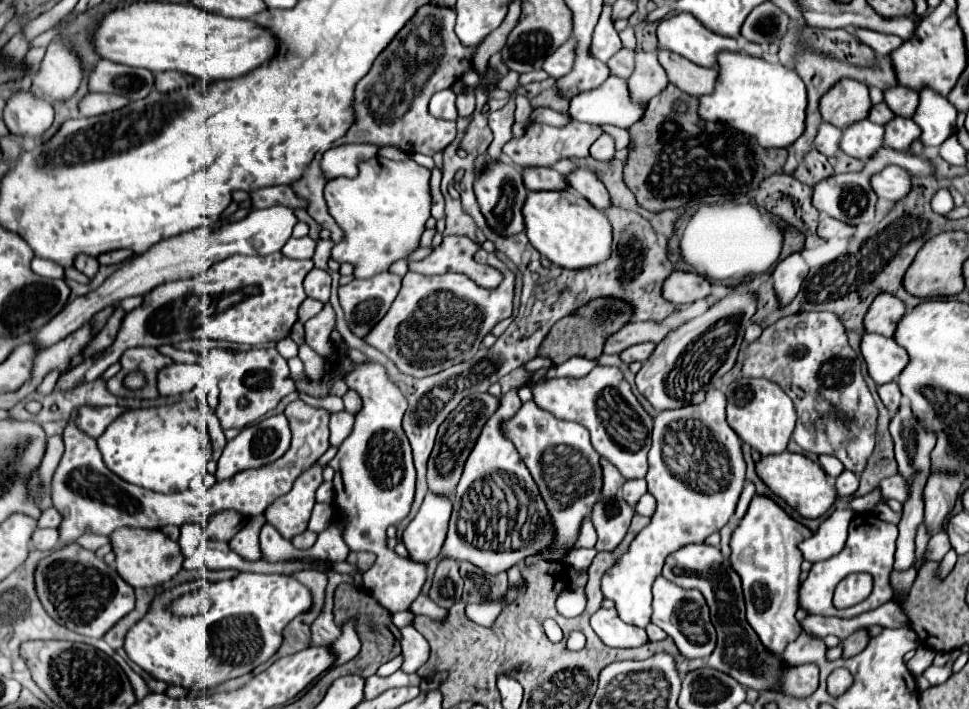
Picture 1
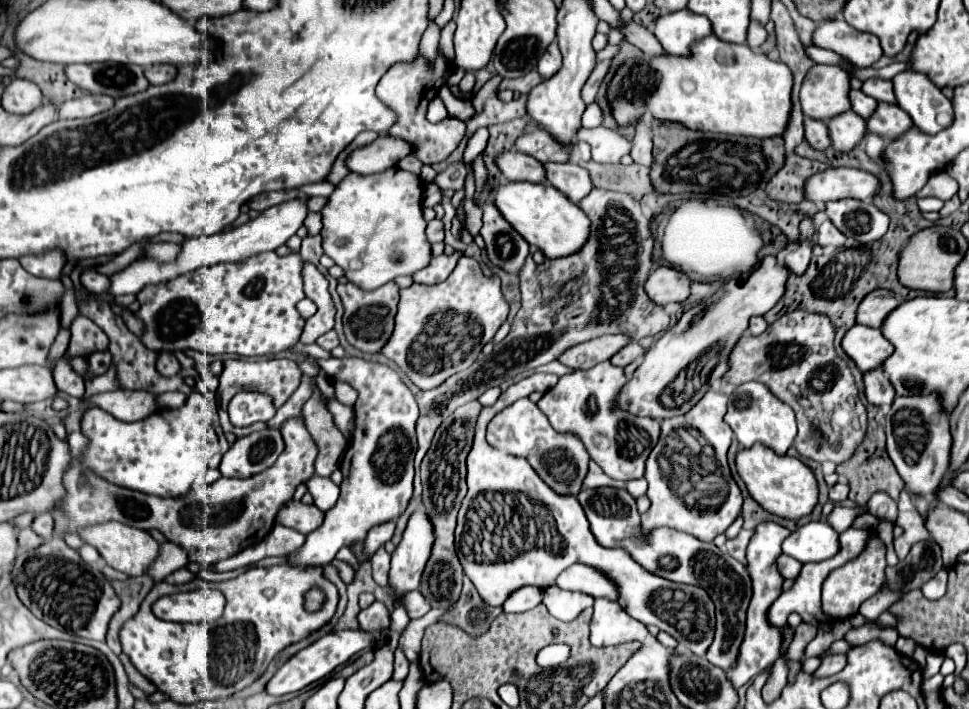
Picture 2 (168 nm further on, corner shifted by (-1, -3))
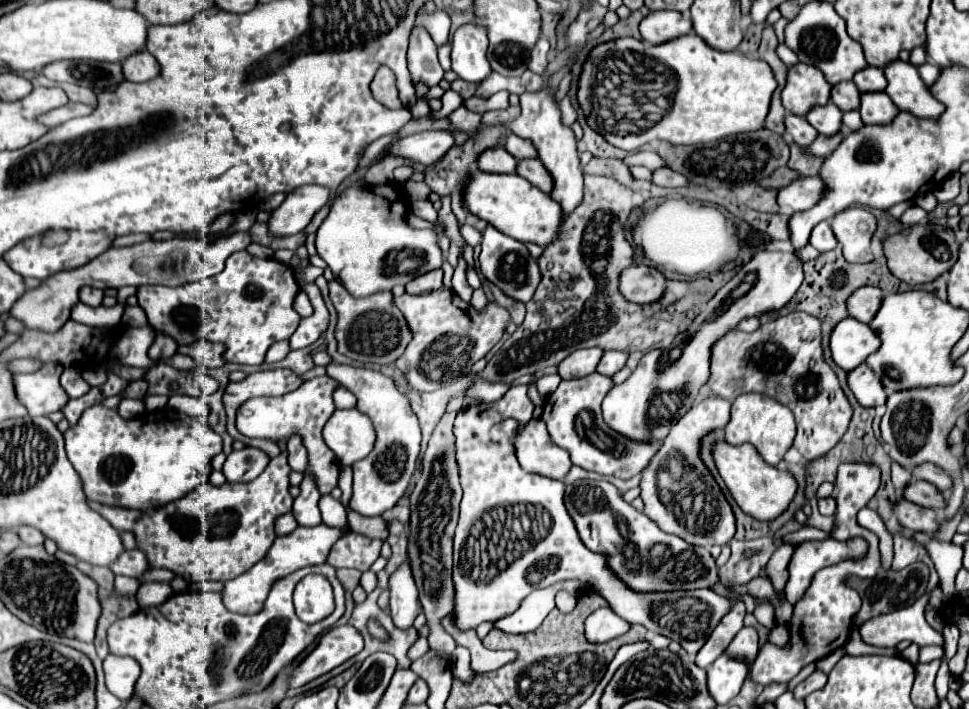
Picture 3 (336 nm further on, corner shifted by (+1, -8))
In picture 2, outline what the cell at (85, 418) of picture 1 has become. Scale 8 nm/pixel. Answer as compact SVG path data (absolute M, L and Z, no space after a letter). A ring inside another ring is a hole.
M122 388L96 394L90 398L90 402L122 422L144 420L146 416L150 416L158 408L156 394L152 394L152 392L126 392Z

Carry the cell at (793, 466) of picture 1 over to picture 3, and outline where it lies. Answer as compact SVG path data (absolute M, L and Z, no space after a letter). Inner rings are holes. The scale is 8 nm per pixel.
M718 443L714 447L714 461L716 467L726 481L734 501L740 505L740 509L748 515L752 515L758 521L772 521L780 517L796 497L798 483L790 471L780 471L766 461L762 461L760 453L750 445L730 445L730 443Z

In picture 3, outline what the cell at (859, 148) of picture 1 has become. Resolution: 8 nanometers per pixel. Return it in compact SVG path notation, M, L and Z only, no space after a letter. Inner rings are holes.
M828 103L820 109L812 109L812 113L808 113L806 119L824 137L832 137L832 135L840 133L840 129L842 129L842 113L832 103Z

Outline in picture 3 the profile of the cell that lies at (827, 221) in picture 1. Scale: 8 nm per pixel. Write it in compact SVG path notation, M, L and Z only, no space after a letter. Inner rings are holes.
M822 221L822 223L818 223L814 227L812 237L810 237L810 245L814 245L820 253L822 251L830 251L830 249L836 247L836 237L834 237L828 221Z

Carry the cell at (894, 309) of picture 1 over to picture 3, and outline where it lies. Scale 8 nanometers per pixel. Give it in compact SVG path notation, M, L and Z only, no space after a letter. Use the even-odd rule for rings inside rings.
M866 285L866 287L856 289L856 293L852 293L852 297L848 299L850 317L854 317L862 323L870 323L882 305L882 297L884 297L884 293L880 287Z

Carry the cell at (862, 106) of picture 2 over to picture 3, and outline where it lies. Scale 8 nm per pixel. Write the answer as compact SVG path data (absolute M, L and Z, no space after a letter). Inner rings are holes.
M844 81L840 85L834 85L832 89L832 101L840 111L856 111L860 109L860 91L852 81Z

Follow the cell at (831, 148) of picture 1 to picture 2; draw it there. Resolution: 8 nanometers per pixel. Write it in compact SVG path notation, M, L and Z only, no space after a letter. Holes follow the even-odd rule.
M804 118L804 140L816 148L816 150L824 150L830 146L830 136L826 130L826 124L822 120L814 120L814 118Z

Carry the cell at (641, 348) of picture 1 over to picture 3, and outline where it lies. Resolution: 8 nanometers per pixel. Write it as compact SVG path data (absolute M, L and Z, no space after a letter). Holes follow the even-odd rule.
M606 351L604 357L600 359L600 365L596 371L602 375L614 375L626 365L626 361L628 361L626 351Z

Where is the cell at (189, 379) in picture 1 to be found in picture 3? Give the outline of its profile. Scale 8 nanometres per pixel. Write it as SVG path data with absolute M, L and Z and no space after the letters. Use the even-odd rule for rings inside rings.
M156 333L156 341L148 349L148 357L152 361L166 361L176 353L176 349L178 349L176 341L172 341L170 337L160 337L160 333Z

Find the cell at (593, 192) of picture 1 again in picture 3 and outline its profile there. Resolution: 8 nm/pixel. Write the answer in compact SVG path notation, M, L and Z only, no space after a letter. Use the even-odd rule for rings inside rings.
M522 159L522 161L518 161L516 173L522 175L524 179L528 179L534 187L538 187L544 193L550 193L554 189L552 175L548 173L548 169L542 165L540 159Z

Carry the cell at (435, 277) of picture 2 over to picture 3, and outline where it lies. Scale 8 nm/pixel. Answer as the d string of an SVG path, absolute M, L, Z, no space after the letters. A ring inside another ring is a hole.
M432 269L428 273L422 273L420 277L414 277L408 285L406 285L406 293L412 295L422 295L422 293L430 293L434 289L442 287L442 269Z

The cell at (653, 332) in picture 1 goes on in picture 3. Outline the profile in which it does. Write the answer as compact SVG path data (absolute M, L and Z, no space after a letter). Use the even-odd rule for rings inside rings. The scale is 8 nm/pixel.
M600 347L578 349L558 365L558 375L562 379L578 379L578 377L590 375L592 371L596 371L596 365L602 359L602 355L604 351Z

